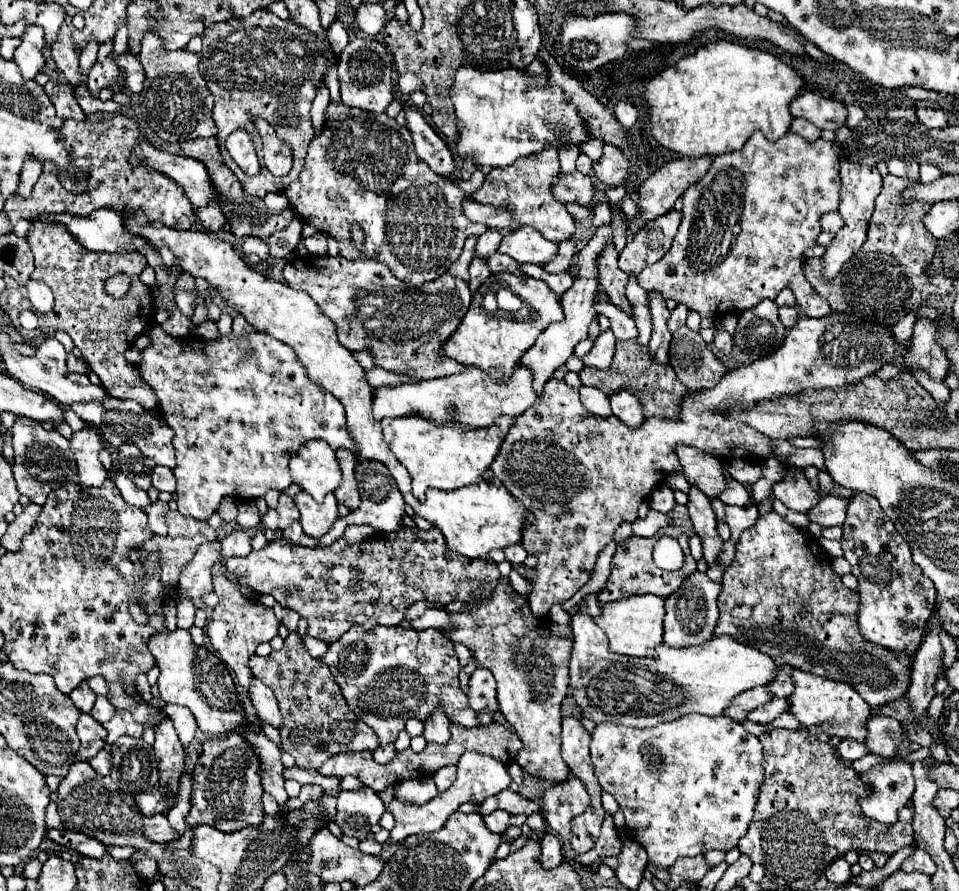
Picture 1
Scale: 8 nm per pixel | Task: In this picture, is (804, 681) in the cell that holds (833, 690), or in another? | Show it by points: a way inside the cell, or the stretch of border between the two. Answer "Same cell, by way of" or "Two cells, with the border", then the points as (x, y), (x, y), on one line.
Same cell, by way of (820, 687)

